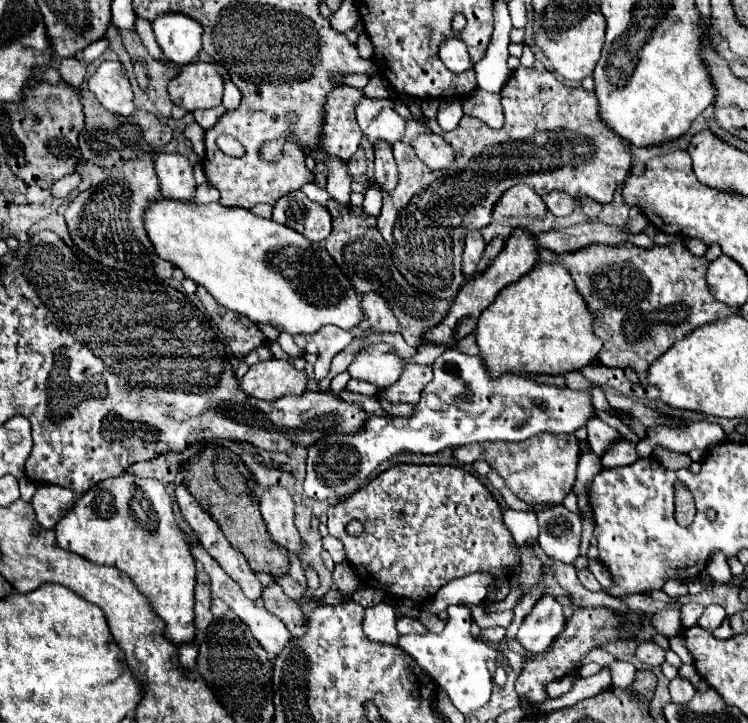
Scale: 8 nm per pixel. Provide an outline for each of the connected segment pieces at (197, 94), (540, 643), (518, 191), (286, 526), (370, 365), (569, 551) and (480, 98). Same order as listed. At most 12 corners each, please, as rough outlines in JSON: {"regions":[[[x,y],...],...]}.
{"regions":[[[194,61],[170,81],[172,103],[196,111],[222,103],[224,77]],[[544,595],[524,619],[516,639],[538,655],[564,631],[566,617]],[[514,185],[492,219],[538,217],[548,213],[540,195],[528,185]],[[270,487],[260,511],[274,543],[302,551],[294,503],[282,487]],[[388,343],[356,353],[348,373],[380,389],[396,383],[402,359]],[[564,505],[538,511],[540,547],[572,563],[582,523]],[[474,91],[464,113],[488,127],[502,127],[504,113],[498,93]]]}

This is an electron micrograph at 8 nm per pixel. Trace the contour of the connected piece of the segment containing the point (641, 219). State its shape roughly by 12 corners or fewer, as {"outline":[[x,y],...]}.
{"outline":[[638,207],[630,211],[628,233],[642,233],[646,217]]}

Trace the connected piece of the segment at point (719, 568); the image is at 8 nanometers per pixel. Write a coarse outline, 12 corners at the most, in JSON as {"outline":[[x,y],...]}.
{"outline":[[716,551],[706,573],[726,583],[732,579],[726,555]]}

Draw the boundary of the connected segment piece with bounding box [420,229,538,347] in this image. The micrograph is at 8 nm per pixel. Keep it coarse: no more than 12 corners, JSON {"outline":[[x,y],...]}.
{"outline":[[516,229],[488,271],[460,287],[422,345],[470,335],[502,287],[536,265],[536,237]]}

